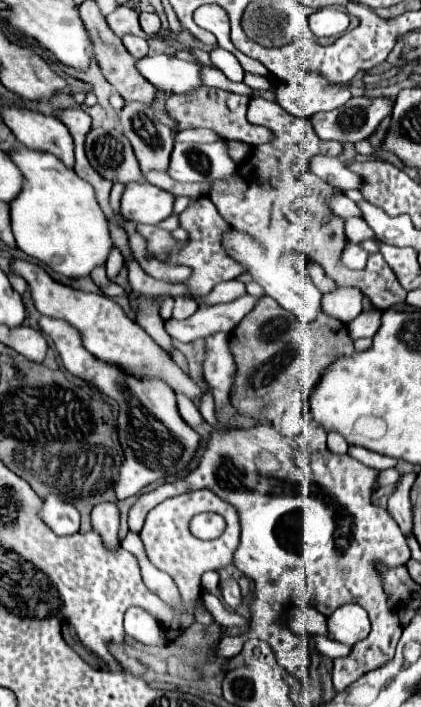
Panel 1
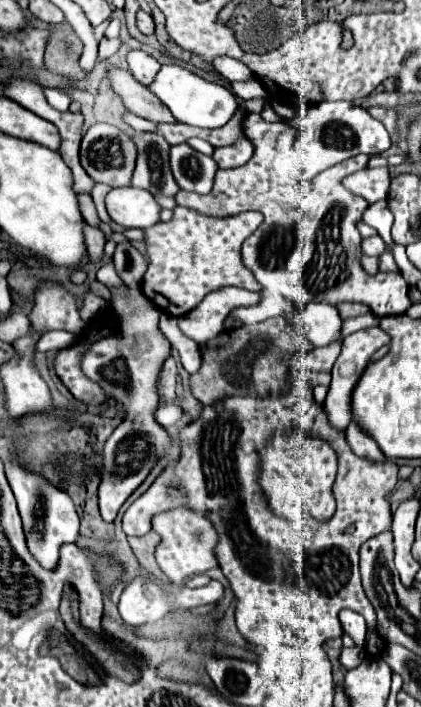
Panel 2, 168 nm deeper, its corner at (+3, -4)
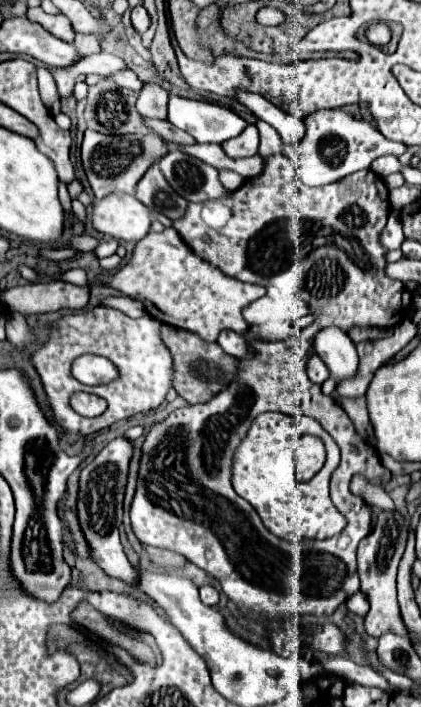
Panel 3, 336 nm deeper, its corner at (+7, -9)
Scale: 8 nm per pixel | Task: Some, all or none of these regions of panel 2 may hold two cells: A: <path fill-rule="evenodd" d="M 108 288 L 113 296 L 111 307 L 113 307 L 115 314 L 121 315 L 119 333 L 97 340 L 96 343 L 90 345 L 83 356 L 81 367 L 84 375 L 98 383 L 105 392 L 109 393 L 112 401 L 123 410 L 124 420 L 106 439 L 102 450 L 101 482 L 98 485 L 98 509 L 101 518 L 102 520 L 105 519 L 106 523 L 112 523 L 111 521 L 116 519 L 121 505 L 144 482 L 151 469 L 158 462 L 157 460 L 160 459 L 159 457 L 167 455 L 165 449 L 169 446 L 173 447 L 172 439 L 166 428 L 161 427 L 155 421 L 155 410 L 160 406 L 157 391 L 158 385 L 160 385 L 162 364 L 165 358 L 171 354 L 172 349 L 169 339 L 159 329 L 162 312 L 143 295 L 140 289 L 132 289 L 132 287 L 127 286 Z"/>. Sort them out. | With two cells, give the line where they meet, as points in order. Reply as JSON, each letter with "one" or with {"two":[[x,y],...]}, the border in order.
{"A":"one"}

